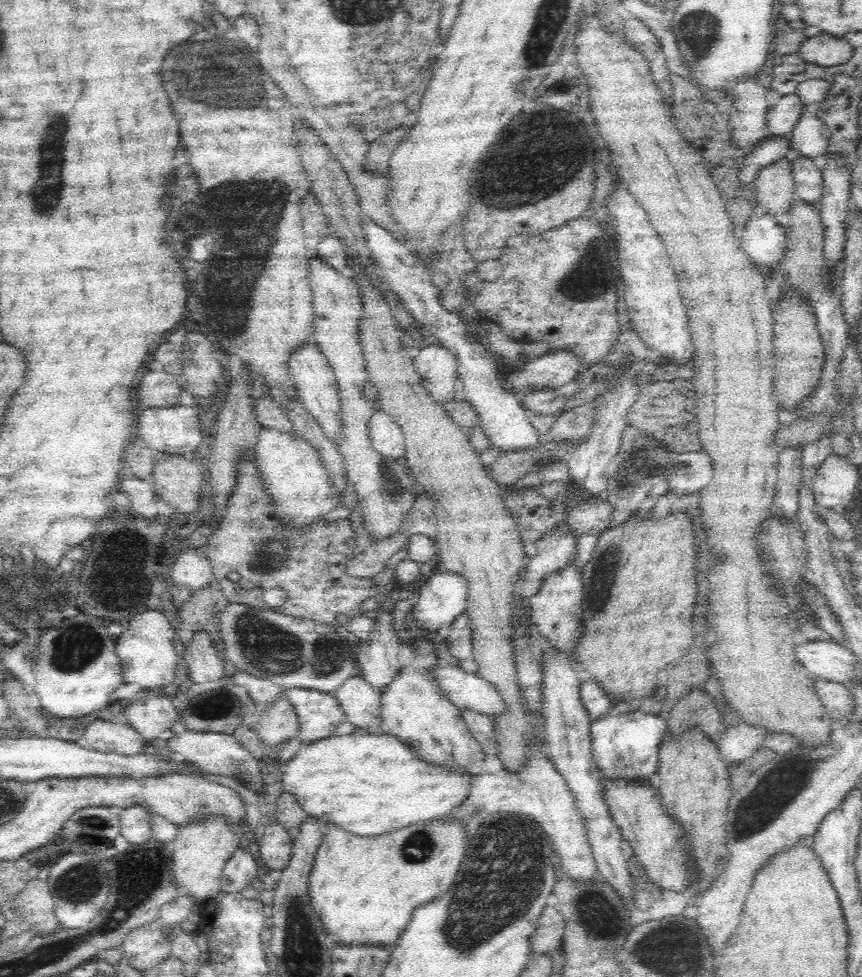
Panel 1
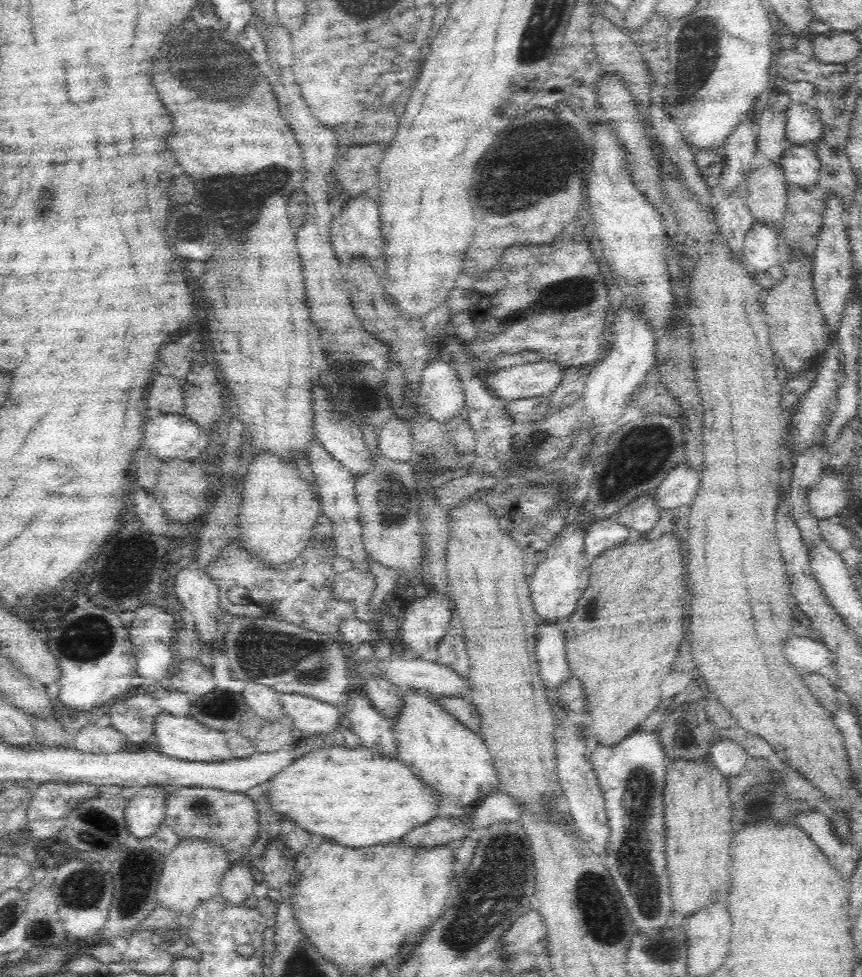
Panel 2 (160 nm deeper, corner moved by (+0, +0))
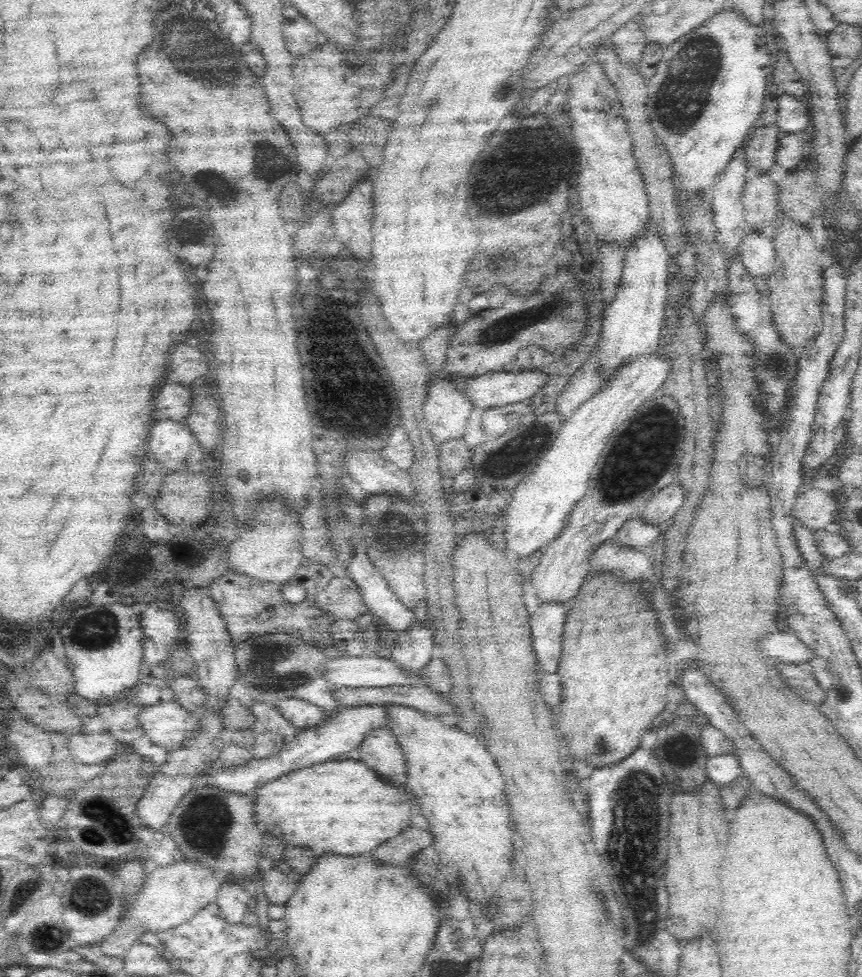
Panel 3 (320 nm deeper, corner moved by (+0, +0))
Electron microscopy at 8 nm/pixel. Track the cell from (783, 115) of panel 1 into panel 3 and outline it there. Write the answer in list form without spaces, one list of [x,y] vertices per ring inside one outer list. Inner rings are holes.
[[[775,123],[756,129],[743,147],[747,167],[756,168],[758,174],[768,173],[775,166],[780,136],[780,130]]]

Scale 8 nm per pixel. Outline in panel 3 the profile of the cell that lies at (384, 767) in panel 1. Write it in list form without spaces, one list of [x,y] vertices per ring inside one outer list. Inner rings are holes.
[[[346,759],[344,761],[322,761],[315,765],[288,771],[270,782],[259,786],[251,795],[254,800],[254,821],[264,836],[274,837],[288,846],[310,848],[317,859],[328,853],[338,856],[365,855],[376,846],[398,836],[406,828],[419,822],[418,808],[408,790],[386,784],[374,775],[361,760]]]

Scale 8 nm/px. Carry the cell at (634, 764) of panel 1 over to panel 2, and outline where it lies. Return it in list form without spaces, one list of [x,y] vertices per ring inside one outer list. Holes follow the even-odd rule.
[[[640,727],[620,744],[613,747],[598,745],[591,755],[590,761],[602,799],[608,823],[608,844],[606,844],[606,867],[610,870],[612,880],[616,884],[619,895],[624,901],[624,906],[636,927],[636,932],[646,937],[653,937],[663,933],[670,926],[666,924],[672,910],[670,910],[670,883],[666,874],[666,837],[665,837],[665,812],[664,788],[665,776],[668,769],[668,760],[662,743],[657,733],[649,734]]]

